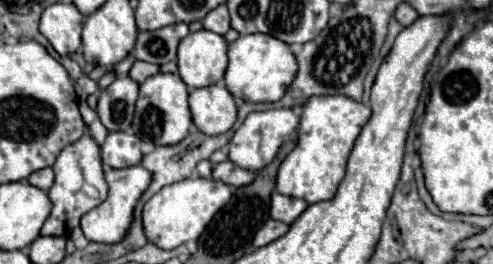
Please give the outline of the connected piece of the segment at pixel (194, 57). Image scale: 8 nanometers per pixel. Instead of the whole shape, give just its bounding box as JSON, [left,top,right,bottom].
[177,30,227,88]

